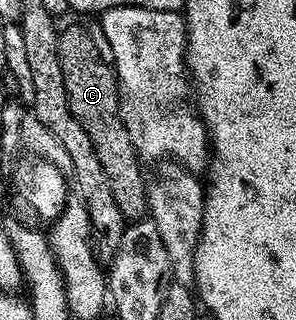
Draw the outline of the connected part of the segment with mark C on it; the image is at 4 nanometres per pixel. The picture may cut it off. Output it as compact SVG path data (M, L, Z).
M81 25L59 28L57 54L61 58L61 74L65 74L69 110L73 110L73 118L81 122L81 130L89 134L89 142L93 142L93 150L97 150L97 162L101 162L101 170L105 170L117 210L123 215L124 221L134 222L148 215L148 181L143 180L143 172L139 169L140 159L132 146L127 127L123 125L123 117L119 115L119 81L115 79L115 69L105 59L101 48L100 52L94 38Z

